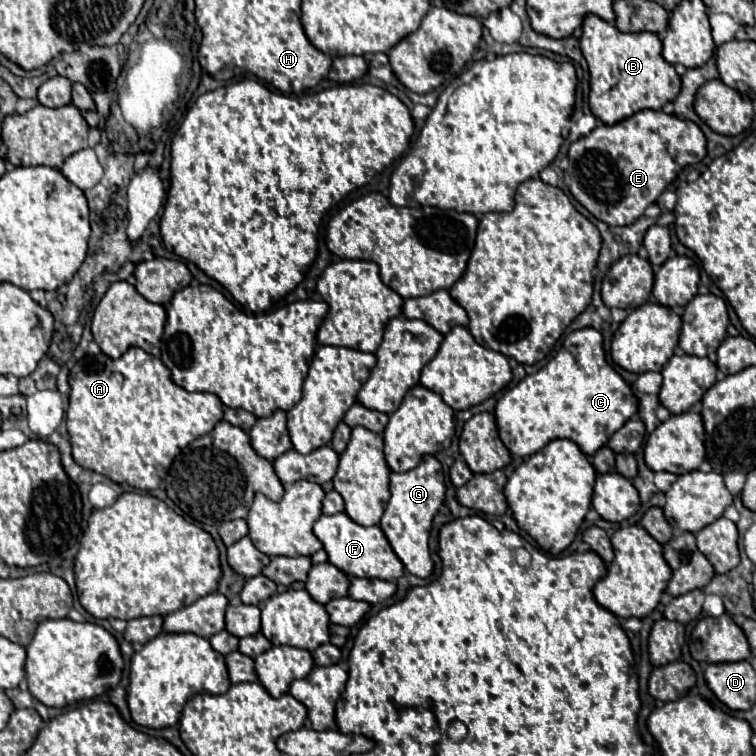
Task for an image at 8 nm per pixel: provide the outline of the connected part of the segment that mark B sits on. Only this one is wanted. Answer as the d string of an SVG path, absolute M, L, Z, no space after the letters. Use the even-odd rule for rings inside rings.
M595 14L585 18L581 52L591 72L589 106L603 124L617 124L645 108L661 110L667 102L677 98L681 90L681 76L675 72L673 64L661 56L661 50L663 44L653 32L625 34Z

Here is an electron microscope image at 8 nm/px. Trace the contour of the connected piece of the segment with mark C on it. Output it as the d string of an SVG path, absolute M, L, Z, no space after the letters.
M581 328L567 334L567 338L561 344L561 350L545 368L541 368L537 374L523 378L515 388L507 390L499 398L495 408L495 418L503 444L515 456L521 458L531 456L557 438L569 438L579 444L581 452L593 456L599 448L603 448L609 442L609 436L613 432L617 432L631 416L637 414L637 408L639 408L639 400L633 394L631 386L605 360L601 332L597 332L595 328Z

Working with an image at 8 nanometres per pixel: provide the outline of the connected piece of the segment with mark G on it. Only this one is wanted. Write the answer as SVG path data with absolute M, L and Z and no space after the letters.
M425 456L423 462L403 474L391 474L391 500L381 518L381 530L385 532L395 554L413 576L427 578L433 570L433 560L429 552L429 530L437 510L445 500L445 478L441 464L435 456Z

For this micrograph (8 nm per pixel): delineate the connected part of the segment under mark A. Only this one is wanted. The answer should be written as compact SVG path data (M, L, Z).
M129 348L117 360L105 354L89 362L79 360L69 384L67 430L75 462L139 490L155 490L181 448L223 420L223 404L215 394L183 390L173 382L169 368L141 348Z

